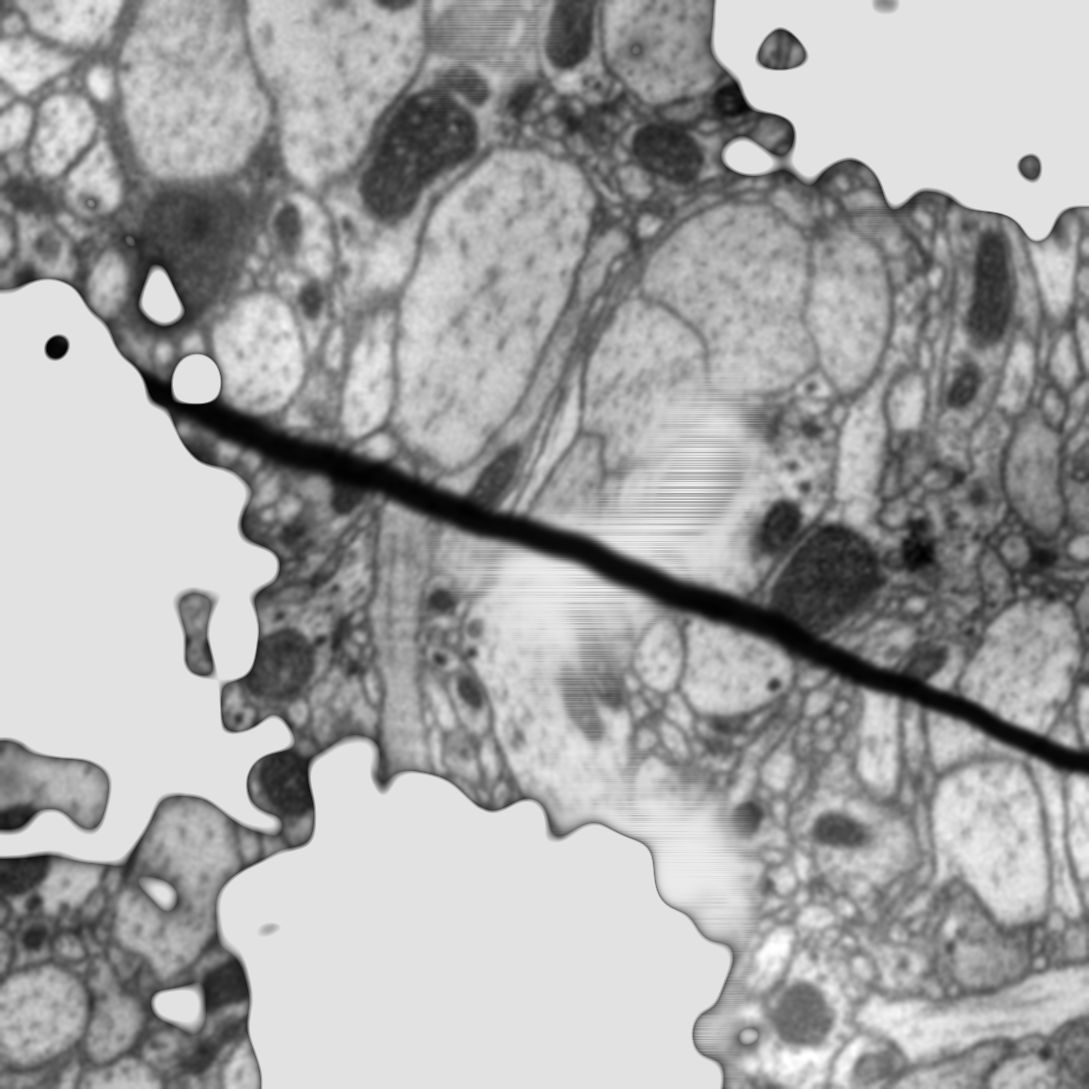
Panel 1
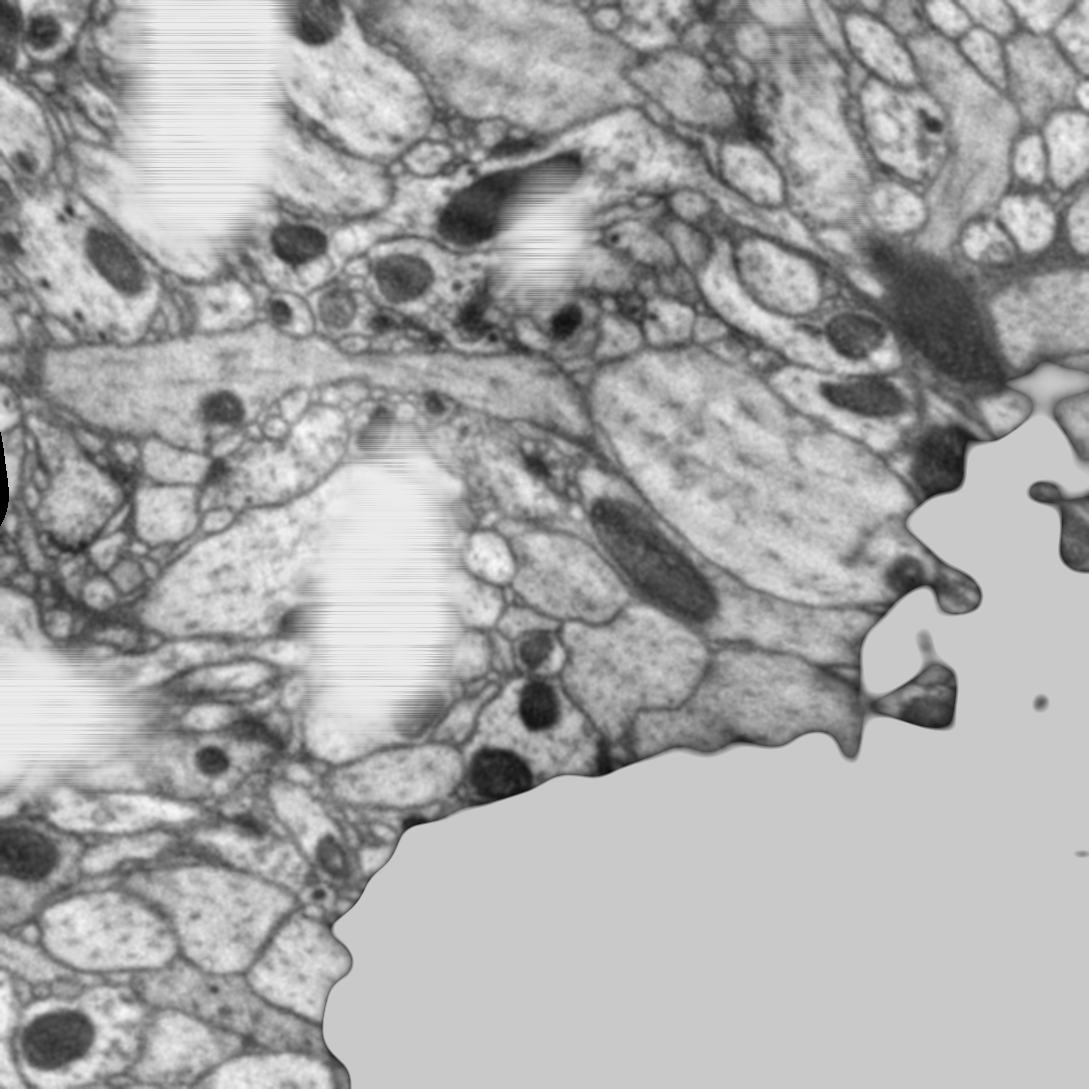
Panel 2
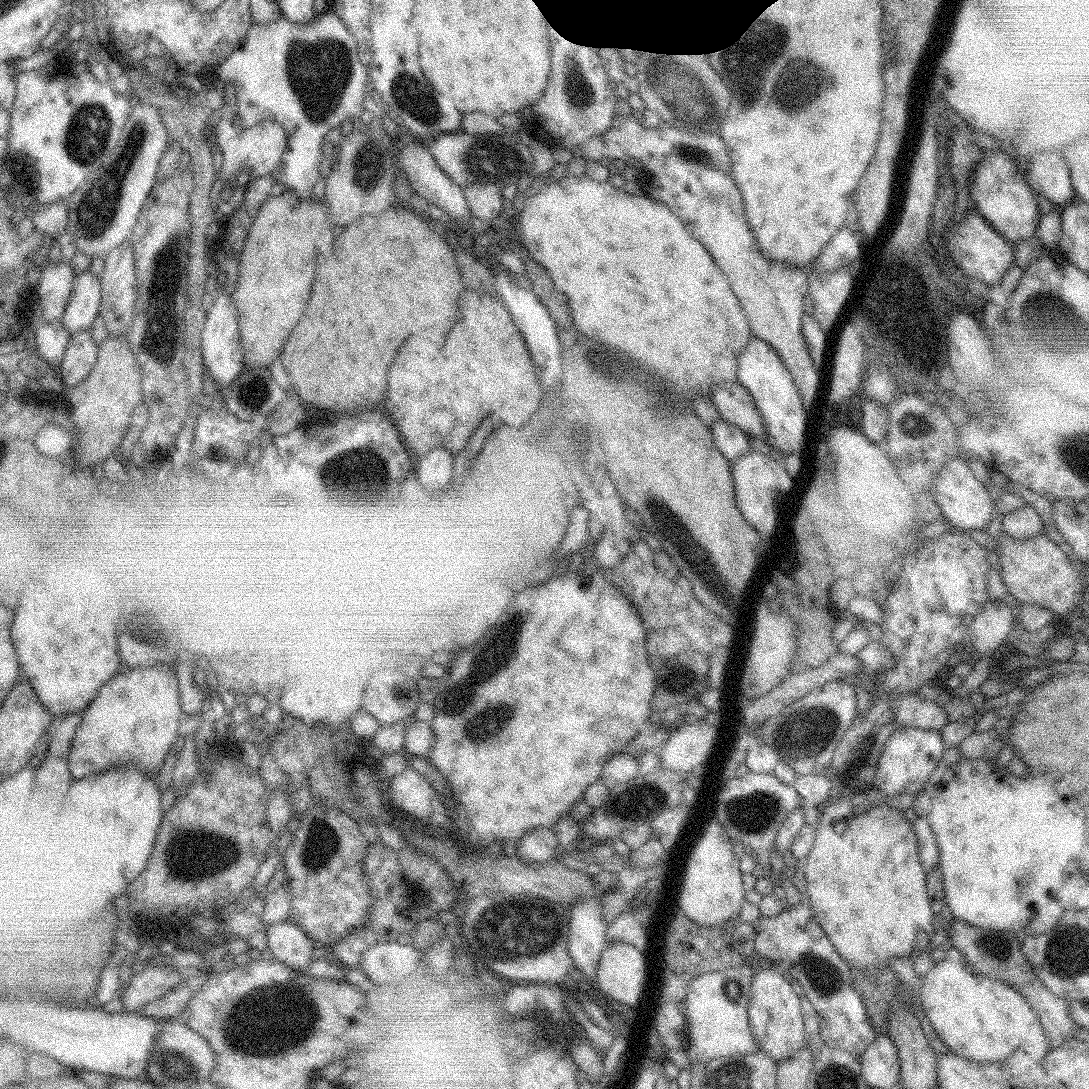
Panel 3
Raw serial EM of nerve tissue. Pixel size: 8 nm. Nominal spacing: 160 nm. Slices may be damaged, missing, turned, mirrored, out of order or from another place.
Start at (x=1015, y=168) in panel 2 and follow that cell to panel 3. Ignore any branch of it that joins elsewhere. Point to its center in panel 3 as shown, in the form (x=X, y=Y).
(x=1048, y=175)

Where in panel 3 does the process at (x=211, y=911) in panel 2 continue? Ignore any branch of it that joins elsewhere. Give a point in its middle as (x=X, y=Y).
(x=135, y=716)

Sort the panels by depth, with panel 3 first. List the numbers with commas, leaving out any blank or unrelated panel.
3, 1, 2

